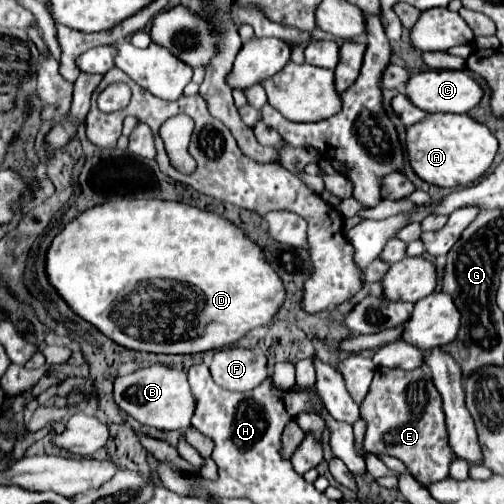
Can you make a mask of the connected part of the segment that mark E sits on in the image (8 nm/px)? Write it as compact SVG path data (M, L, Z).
M375 370L375 378L361 404L361 416L367 422L365 448L371 454L389 454L399 458L409 474L423 486L449 476L449 464L455 458L443 422L441 398L431 382L431 372L423 370Z

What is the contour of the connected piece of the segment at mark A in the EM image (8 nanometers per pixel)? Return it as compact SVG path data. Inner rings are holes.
M427 114L421 122L407 128L405 142L413 172L427 184L441 188L467 186L479 180L497 154L497 140L493 134L467 114Z

